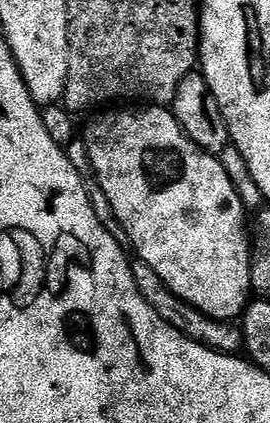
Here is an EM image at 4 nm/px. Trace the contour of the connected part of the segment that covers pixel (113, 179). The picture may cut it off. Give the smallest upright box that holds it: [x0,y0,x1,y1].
[84,105,253,322]

